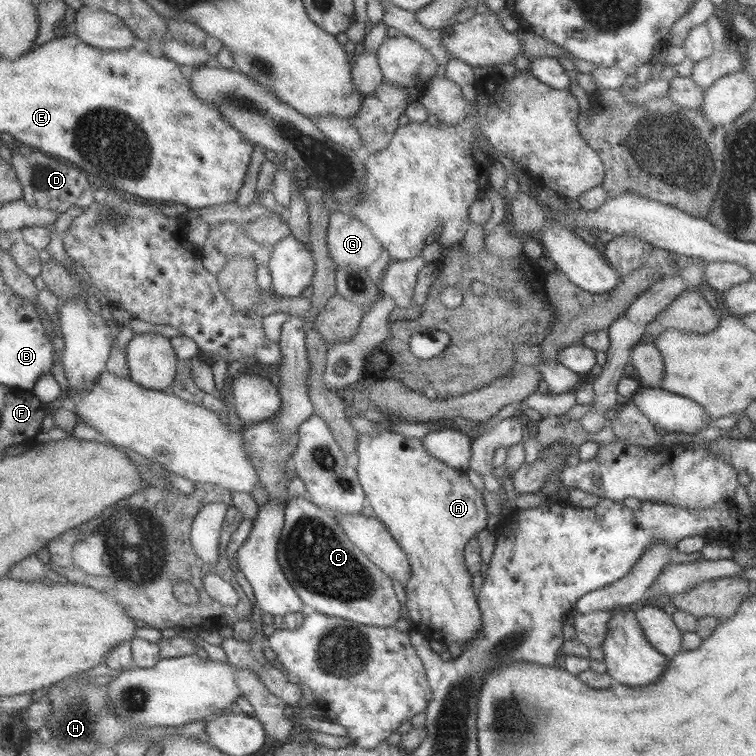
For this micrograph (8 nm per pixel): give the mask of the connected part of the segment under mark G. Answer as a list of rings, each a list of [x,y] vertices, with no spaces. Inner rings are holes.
[[[334,211],[328,226],[329,253],[338,267],[373,267],[383,254],[383,244],[373,231],[348,211]]]

